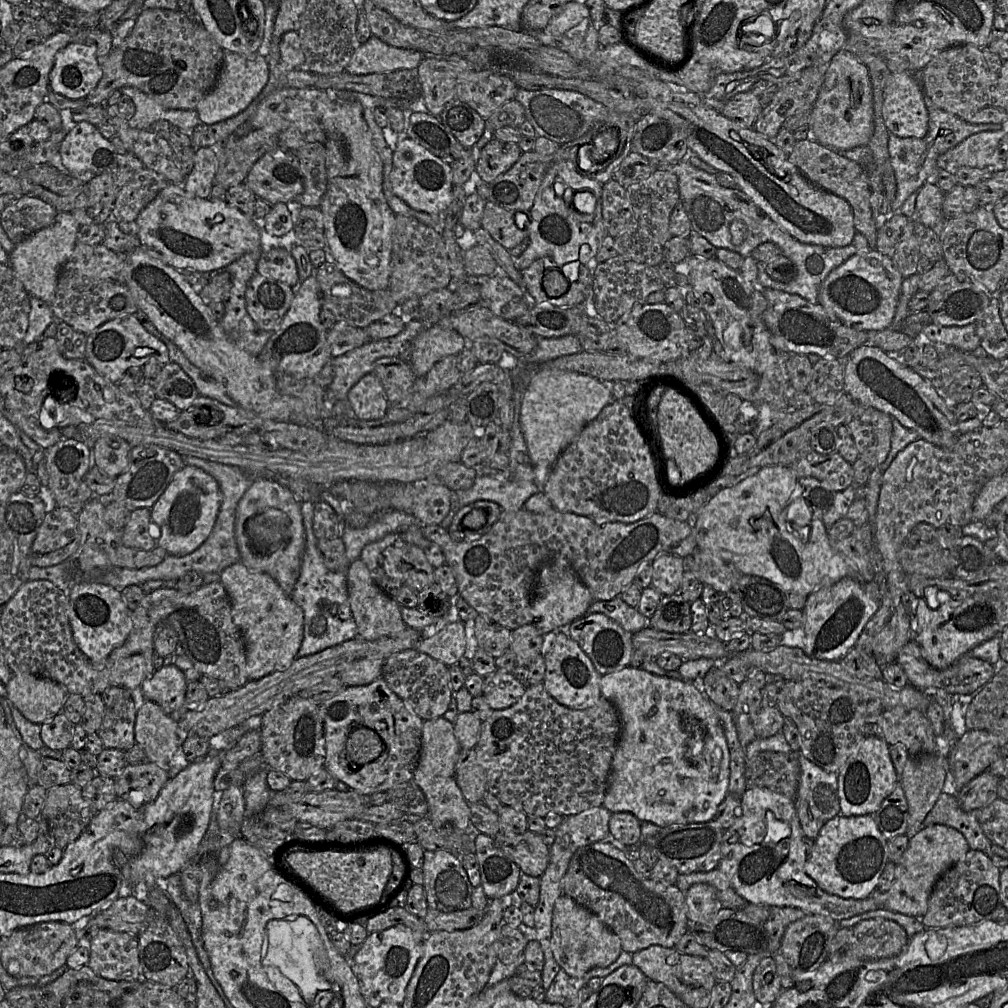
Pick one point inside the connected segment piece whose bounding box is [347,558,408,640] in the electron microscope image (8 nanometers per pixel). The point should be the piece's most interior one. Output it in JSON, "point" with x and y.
{"point":[377,615]}

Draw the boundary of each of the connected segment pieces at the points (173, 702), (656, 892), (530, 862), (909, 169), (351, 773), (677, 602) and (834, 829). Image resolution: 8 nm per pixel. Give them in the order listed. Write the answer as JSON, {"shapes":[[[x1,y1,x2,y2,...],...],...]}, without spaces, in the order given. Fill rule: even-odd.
{"shapes":[[[174,664,163,666,146,678,140,692,146,700,159,704,167,714,178,715,185,709,188,681]],[[607,839,579,848,572,856,562,880,562,891,577,904,595,914,621,940,623,951,633,954,651,945,675,947,689,931,685,894,675,884,665,884,644,877,634,866,635,855]],[[525,831,522,834,498,832,495,844,527,875,540,878,550,858,548,846,539,834]],[[925,96,925,105,929,113,928,132,923,138,901,138,889,134,889,155,895,172,896,195,891,203,891,214,900,210,906,199,936,175,938,171,937,159,940,155,954,148,968,137,980,132,1002,129,998,123,972,124,961,117,943,110]],[[379,677,370,684,345,687,325,702,324,767,338,780,363,795,388,791,414,777,421,748,424,720],[357,727,368,727,381,737,382,753,367,764,351,764,346,757,346,741]],[[680,592,662,596,648,625,669,633,685,633,691,630,691,603]],[[839,814,820,829,804,869,825,892,842,898,863,899,877,888,887,862,888,840,879,830,873,816,864,814,845,817]]]}

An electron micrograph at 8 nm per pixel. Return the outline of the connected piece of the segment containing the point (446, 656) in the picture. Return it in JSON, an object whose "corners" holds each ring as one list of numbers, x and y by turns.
{"corners":[[461,621,447,623,431,637,422,637,415,646,448,667,457,664,467,649,465,626]]}

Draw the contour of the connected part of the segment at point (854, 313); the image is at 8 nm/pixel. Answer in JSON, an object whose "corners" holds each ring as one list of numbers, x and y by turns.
{"corners":[[872,248,851,256,825,277,819,289,818,303,850,327,865,331,883,330,893,321,903,280,892,260]]}

